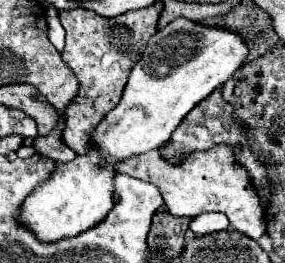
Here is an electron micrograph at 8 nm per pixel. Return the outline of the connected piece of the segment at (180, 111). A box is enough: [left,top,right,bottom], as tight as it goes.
[16,18,248,244]

